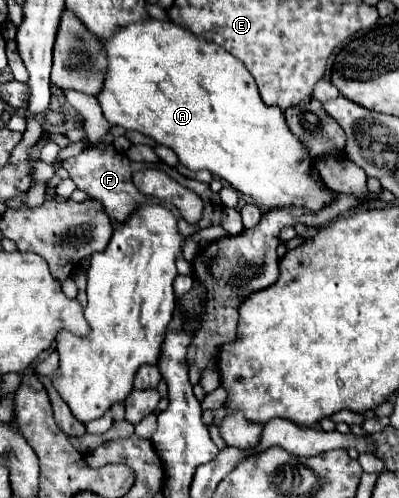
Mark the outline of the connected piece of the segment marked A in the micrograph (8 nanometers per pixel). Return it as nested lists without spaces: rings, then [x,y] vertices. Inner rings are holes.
[[[150,19],[142,21],[142,25],[118,29],[104,47],[108,51],[110,67],[98,101],[104,117],[112,125],[152,137],[158,145],[170,147],[190,171],[208,169],[214,177],[228,181],[238,193],[250,195],[266,209],[304,207],[316,213],[336,199],[334,191],[312,177],[312,157],[302,141],[288,129],[282,109],[264,105],[254,77],[220,45],[196,37],[176,23]]]

